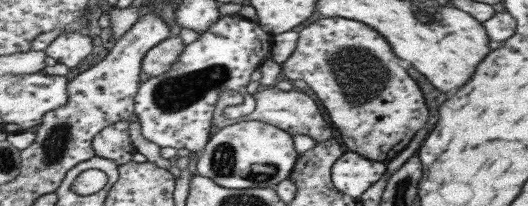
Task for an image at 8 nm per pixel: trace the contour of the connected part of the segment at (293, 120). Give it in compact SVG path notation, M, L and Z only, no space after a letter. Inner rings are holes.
M276 87L259 88L254 94L256 98L256 108L253 113L239 117L239 121L259 120L279 126L287 132L295 134L305 134L318 141L327 141L333 138L333 127L329 119L325 119L323 111L319 105L309 97L307 93L302 93L300 89L281 91Z

